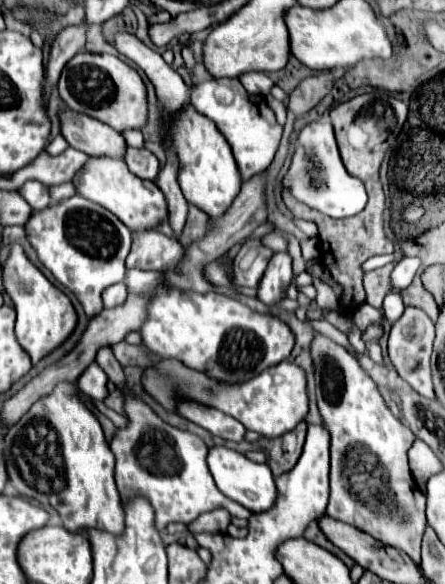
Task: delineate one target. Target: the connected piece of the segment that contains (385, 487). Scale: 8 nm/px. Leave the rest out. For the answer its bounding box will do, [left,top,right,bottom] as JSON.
[311,332,427,564]

